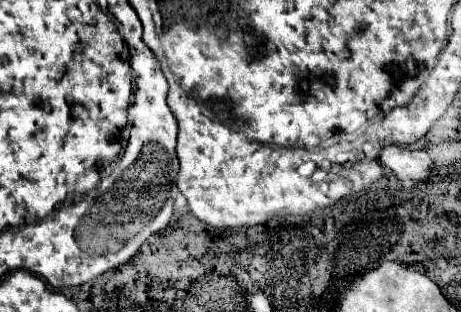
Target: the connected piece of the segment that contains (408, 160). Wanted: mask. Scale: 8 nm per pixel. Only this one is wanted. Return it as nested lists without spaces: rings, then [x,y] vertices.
[[[387,145],[381,149],[379,159],[399,181],[413,179],[415,183],[421,183],[427,181],[427,173],[431,171],[431,159],[421,149]]]

